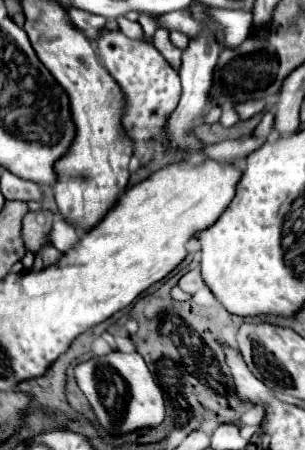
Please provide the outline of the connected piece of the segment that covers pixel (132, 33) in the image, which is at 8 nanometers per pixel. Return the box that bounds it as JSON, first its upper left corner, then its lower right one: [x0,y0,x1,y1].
[115,16,143,40]

